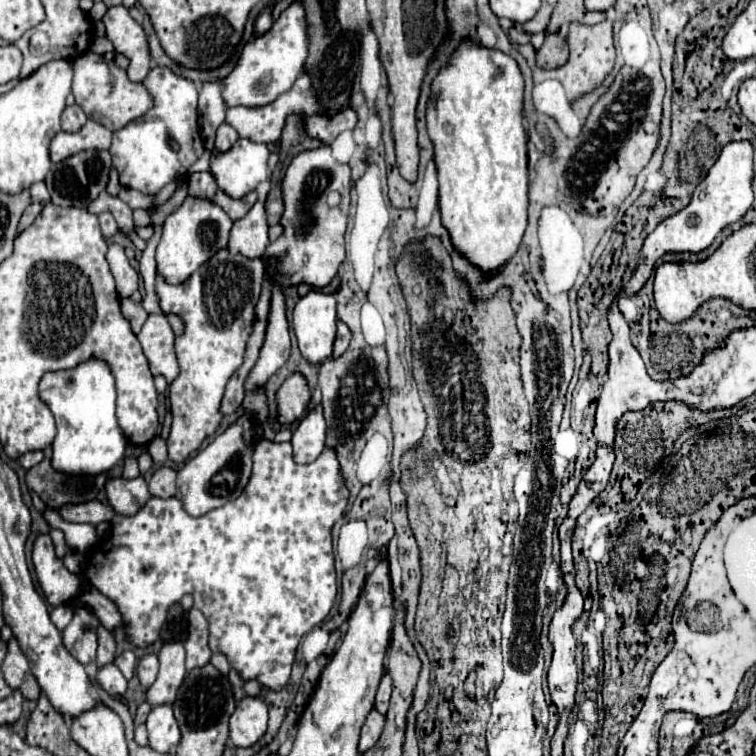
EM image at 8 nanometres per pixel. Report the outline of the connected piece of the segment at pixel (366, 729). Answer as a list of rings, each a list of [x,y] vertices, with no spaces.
[[[372,710],[372,712],[368,714],[364,726],[362,726],[362,734],[360,734],[360,746],[358,746],[358,750],[360,750],[360,752],[366,752],[368,748],[372,748],[372,746],[378,742],[382,730],[384,730],[384,716],[382,716],[380,712]]]

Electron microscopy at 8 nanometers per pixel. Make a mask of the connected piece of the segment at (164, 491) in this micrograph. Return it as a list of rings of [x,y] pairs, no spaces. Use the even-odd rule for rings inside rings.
[[[160,468],[148,482],[148,490],[158,498],[172,498],[176,494],[176,470]]]

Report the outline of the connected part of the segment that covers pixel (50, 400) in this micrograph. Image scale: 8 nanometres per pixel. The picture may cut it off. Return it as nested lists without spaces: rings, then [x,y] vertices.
[[[92,358],[72,370],[46,374],[40,382],[40,398],[50,406],[58,426],[52,442],[52,464],[58,472],[96,476],[124,458],[126,438],[116,422],[116,388],[106,362]]]

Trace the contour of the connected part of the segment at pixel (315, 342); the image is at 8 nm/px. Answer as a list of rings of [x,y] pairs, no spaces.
[[[310,290],[294,306],[294,334],[302,356],[318,366],[332,356],[336,338],[336,298]]]

